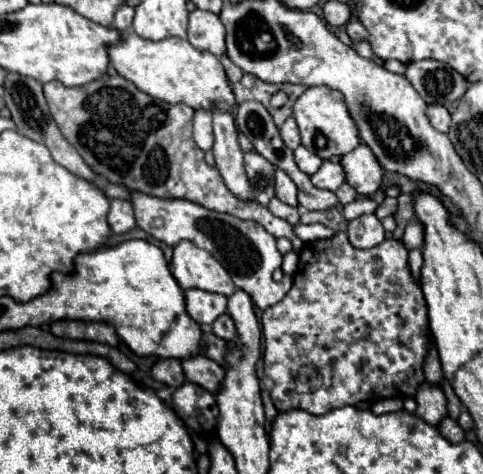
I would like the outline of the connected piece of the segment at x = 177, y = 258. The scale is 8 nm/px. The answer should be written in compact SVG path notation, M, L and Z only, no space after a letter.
M180 241L172 255L172 275L178 285L188 289L202 289L230 297L236 291L228 271L206 251L192 241Z

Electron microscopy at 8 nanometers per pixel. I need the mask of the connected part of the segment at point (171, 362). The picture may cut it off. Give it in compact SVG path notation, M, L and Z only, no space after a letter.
M160 359L154 367L152 367L152 377L160 383L166 383L174 389L178 389L180 385L186 383L184 371L182 371L182 363L178 359Z

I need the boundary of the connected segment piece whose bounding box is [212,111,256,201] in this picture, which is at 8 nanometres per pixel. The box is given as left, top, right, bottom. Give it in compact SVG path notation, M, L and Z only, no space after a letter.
M214 111L214 137L216 143L212 147L214 157L216 157L216 169L220 171L226 187L240 197L242 201L256 201L252 197L252 187L248 185L248 177L244 173L244 163L242 163L242 151L236 141L236 125L232 113L220 113Z

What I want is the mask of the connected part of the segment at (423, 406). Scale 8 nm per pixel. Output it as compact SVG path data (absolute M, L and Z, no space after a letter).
M428 381L420 383L416 393L416 415L424 419L430 425L438 425L446 417L446 397L438 385L432 385Z

